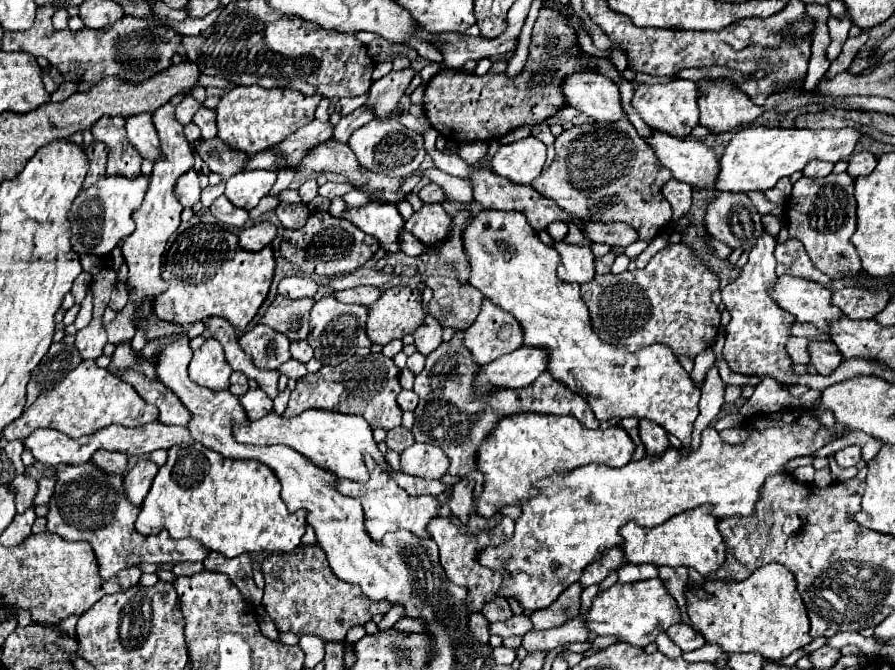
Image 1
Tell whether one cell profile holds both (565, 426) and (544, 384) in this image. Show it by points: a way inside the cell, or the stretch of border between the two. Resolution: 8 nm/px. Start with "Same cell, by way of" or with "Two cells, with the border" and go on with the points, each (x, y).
Two cells, with the border (483, 440), (487, 438), (487, 435), (504, 416), (522, 412), (570, 415), (576, 417), (581, 422), (581, 425), (589, 429), (599, 428)

